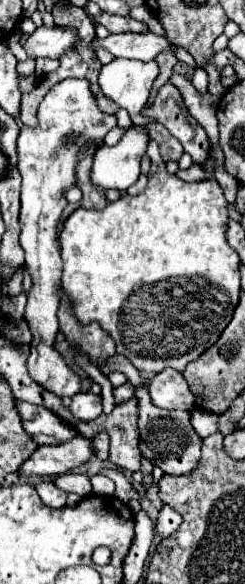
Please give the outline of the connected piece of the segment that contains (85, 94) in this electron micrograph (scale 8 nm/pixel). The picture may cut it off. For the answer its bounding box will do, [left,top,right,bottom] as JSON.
[18,78,116,396]

